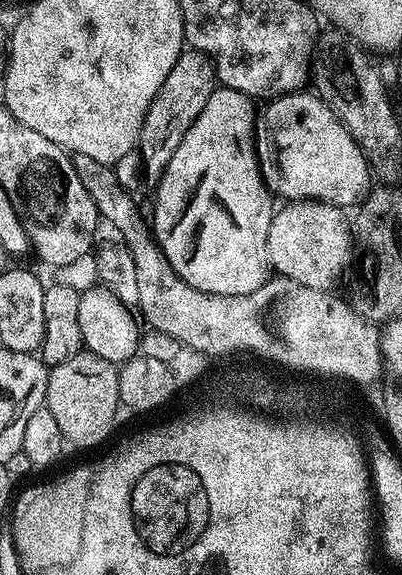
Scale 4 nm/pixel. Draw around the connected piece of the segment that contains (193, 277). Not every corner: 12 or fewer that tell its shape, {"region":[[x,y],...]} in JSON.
{"region":[[215,87],[156,182],[152,233],[196,290],[268,279],[254,104]]}

